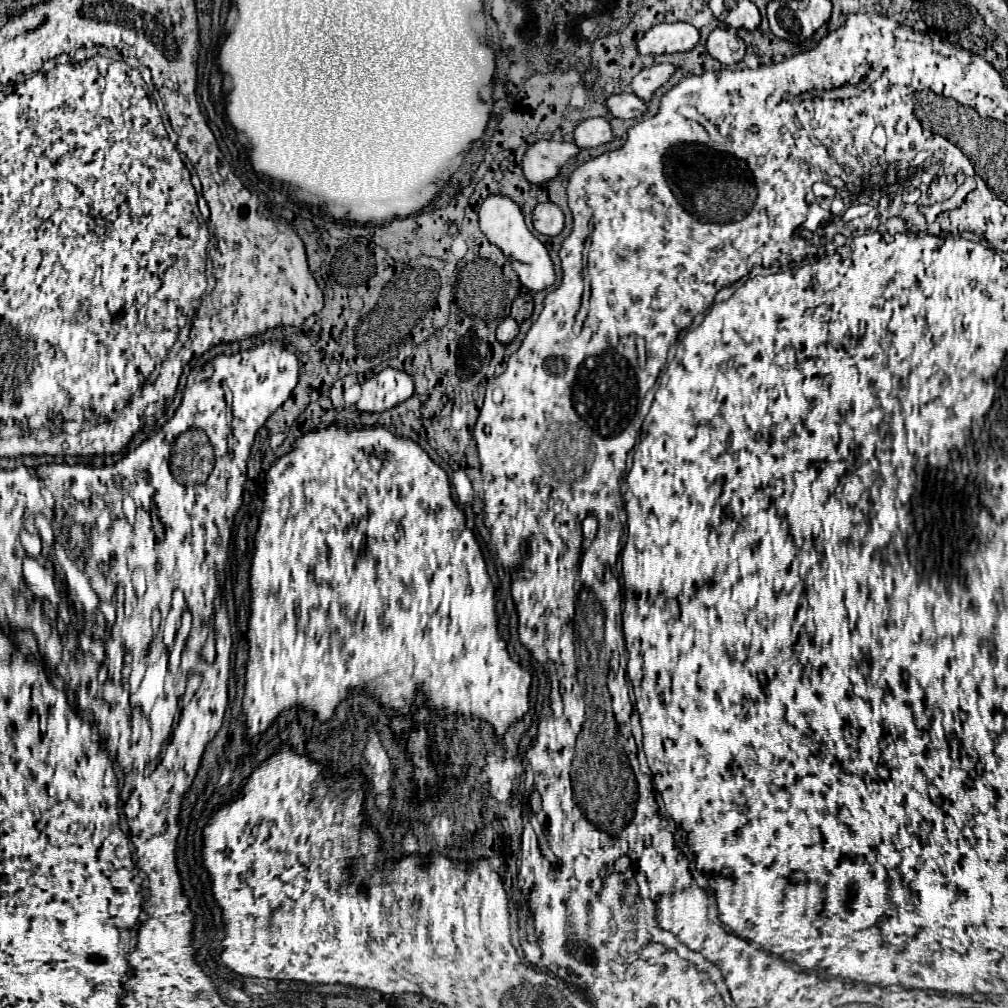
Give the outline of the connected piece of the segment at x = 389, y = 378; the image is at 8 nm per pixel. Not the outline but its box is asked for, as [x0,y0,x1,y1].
[356,369,414,413]

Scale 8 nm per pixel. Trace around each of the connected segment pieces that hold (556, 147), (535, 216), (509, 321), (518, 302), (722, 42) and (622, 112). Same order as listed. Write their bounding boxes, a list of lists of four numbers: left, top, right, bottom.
[[522,141,580,183],[532,203,564,235],[496,317,518,343],[510,293,532,323],[706,27,746,65],[606,93,646,119]]

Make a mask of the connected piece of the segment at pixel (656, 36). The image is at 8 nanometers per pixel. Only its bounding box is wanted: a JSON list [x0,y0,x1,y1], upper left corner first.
[636,23,700,55]

